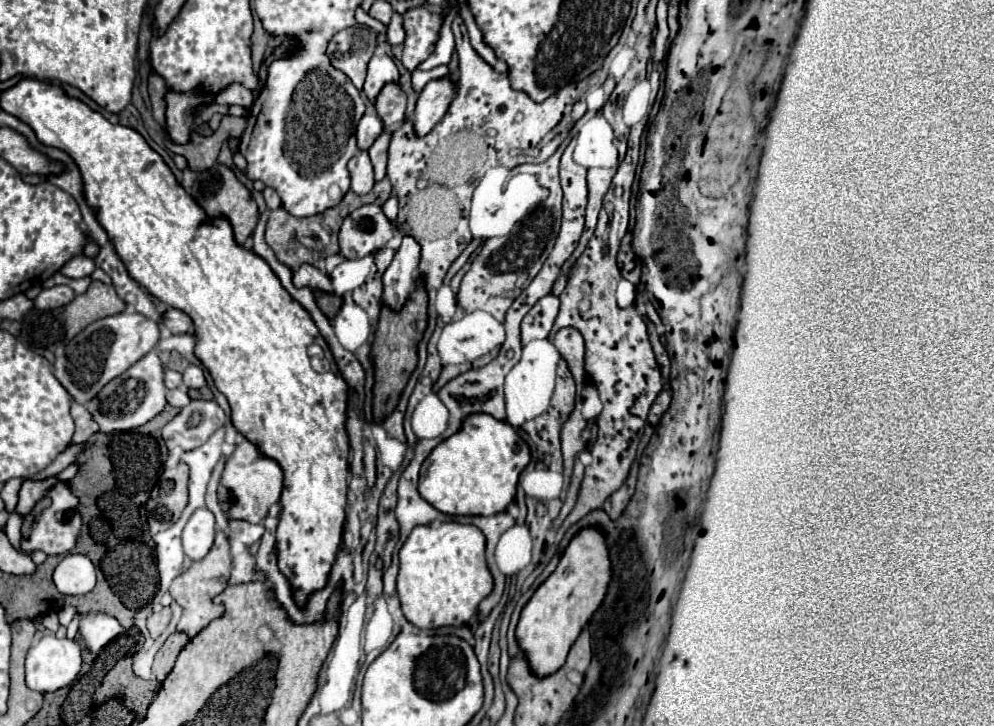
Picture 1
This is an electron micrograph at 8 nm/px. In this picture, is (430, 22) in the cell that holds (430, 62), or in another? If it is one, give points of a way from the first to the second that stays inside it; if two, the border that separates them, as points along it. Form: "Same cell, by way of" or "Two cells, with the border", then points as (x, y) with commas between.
Two cells, with the border (417, 69), (427, 57), (433, 54), (437, 41), (440, 39), (440, 30), (444, 26), (447, 11)

